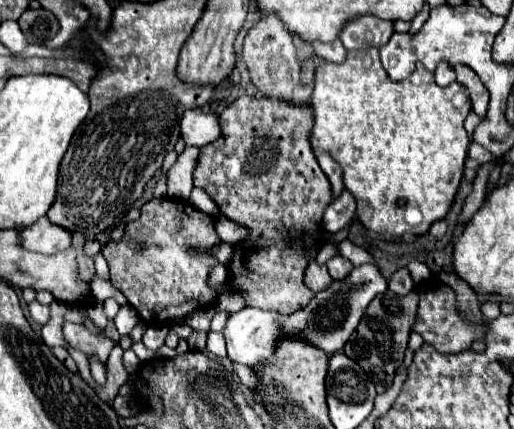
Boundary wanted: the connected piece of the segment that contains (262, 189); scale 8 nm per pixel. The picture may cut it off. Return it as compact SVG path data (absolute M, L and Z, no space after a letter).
M241 95L221 113L221 139L199 151L197 167L193 171L193 185L203 187L203 191L215 199L221 215L249 231L249 237L233 247L233 259L227 265L227 285L243 295L247 307L291 315L299 311L299 307L307 307L311 295L315 295L303 283L303 275L309 265L307 251L317 249L323 243L319 239L319 235L325 235L321 219L323 211L333 201L333 193L329 179L323 175L309 145L311 123L311 105Z

